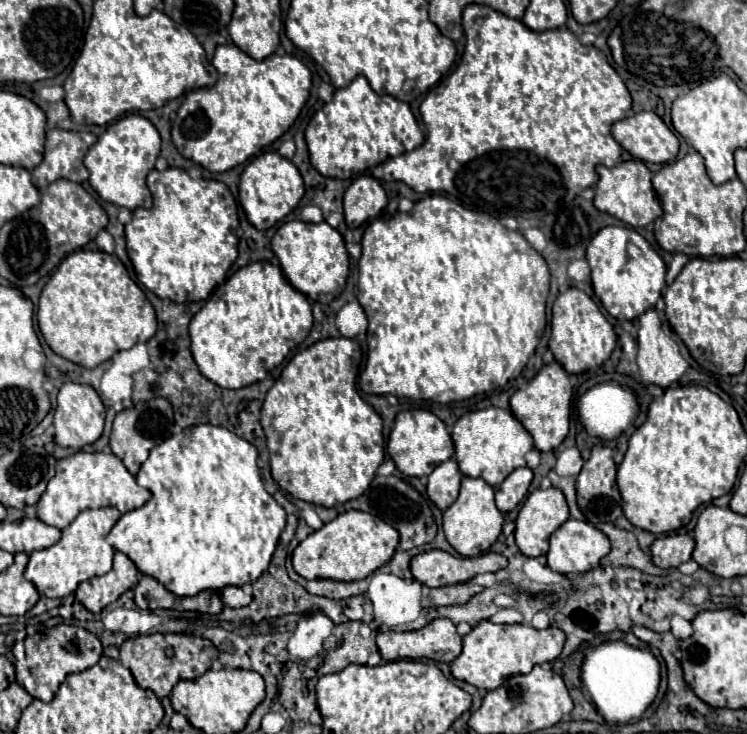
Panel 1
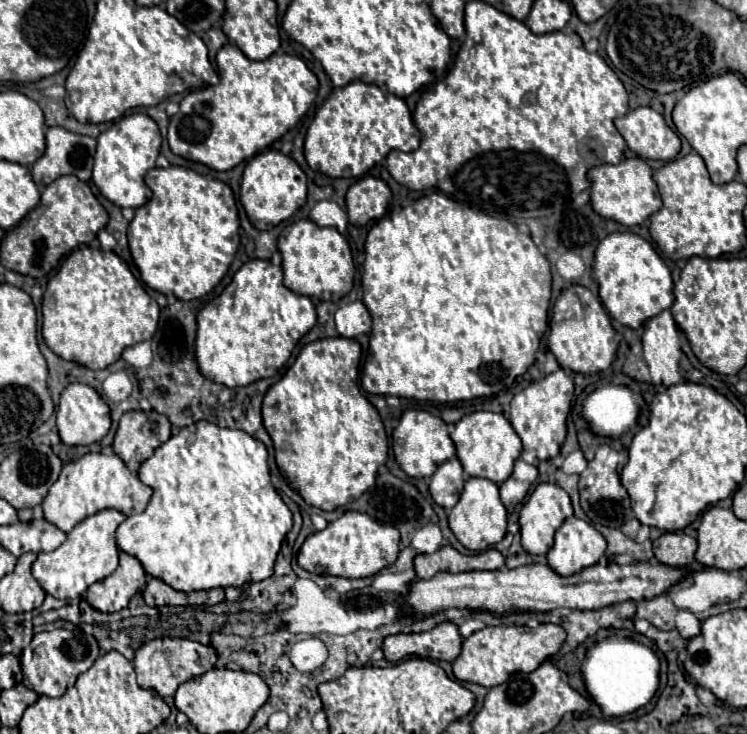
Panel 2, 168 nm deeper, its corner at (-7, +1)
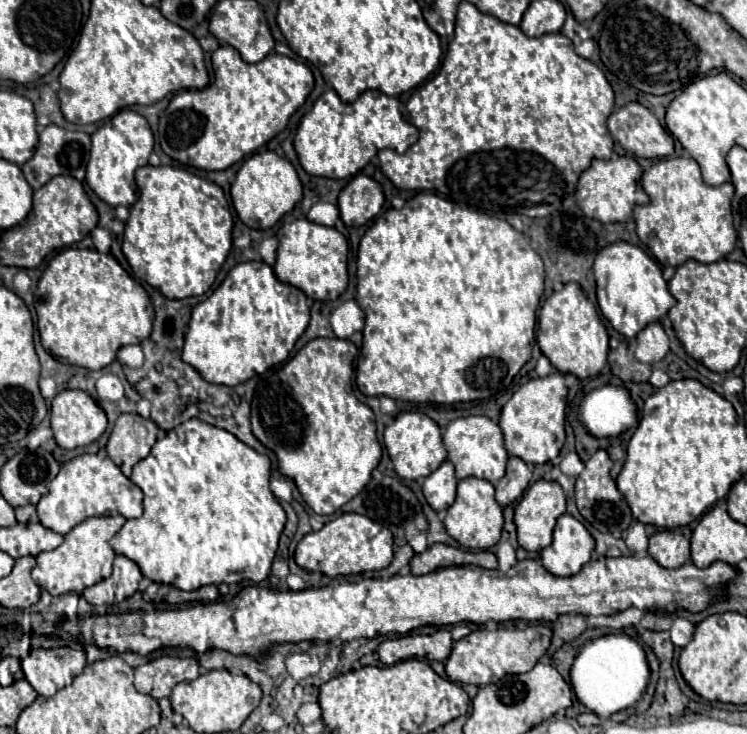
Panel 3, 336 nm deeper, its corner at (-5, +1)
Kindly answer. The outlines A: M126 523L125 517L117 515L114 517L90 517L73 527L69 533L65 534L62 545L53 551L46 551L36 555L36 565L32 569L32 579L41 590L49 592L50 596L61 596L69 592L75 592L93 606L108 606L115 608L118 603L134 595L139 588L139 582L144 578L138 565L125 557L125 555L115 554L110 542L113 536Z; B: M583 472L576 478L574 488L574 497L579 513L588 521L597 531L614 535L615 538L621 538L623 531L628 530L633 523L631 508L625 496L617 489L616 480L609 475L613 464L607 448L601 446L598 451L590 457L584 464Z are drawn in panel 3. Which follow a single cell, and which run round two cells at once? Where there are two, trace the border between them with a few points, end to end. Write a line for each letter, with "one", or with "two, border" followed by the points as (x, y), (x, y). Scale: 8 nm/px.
A: two, border (116, 554), (112, 562), (110, 575), (85, 587), (79, 593)
B: one

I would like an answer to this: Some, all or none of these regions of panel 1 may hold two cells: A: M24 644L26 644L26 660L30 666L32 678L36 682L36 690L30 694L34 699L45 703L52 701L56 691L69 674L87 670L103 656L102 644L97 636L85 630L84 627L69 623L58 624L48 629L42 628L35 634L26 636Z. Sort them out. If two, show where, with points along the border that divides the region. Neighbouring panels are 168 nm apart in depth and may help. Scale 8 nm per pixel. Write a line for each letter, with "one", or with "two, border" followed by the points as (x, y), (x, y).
A: one

